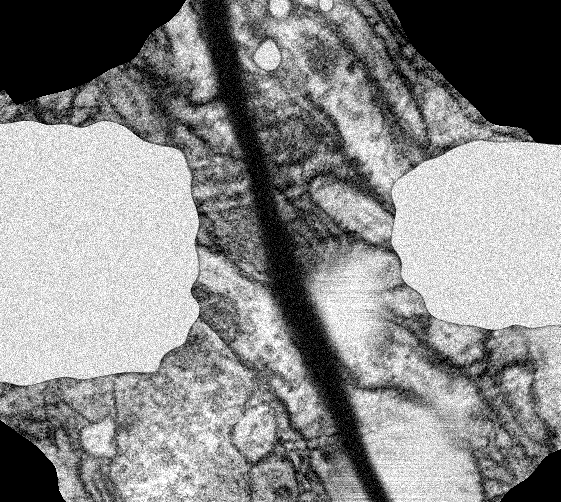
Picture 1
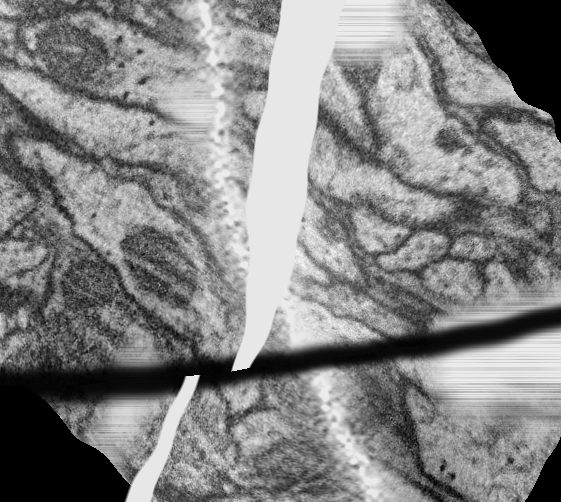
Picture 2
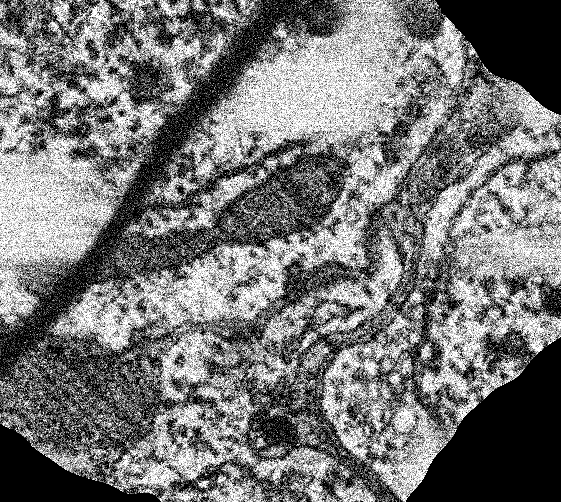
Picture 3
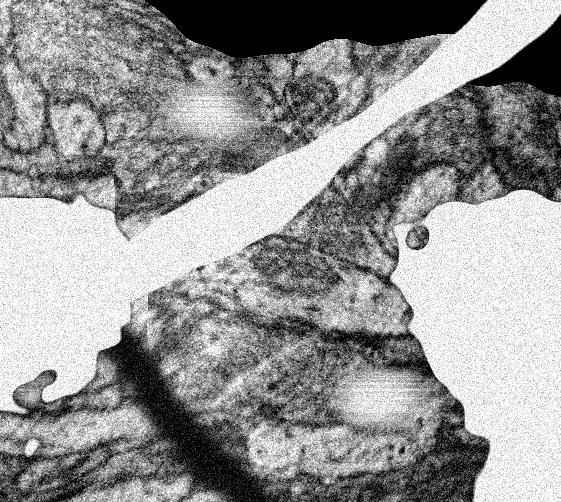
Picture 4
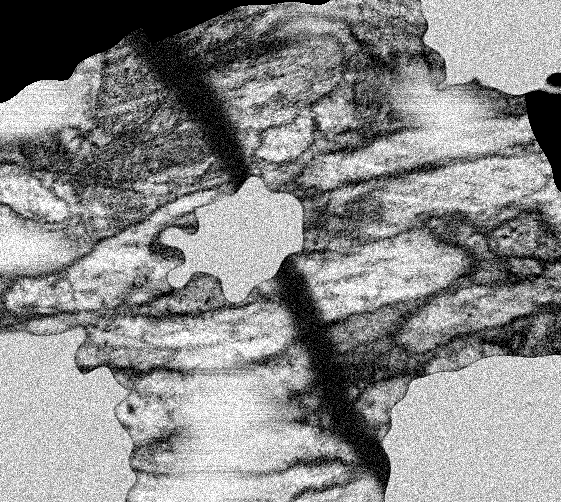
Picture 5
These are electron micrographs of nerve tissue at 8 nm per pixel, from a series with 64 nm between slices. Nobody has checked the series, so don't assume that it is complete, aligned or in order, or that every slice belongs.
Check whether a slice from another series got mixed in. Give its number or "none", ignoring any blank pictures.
3

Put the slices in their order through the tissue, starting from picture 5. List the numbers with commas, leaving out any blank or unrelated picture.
5, 2, 4, 1

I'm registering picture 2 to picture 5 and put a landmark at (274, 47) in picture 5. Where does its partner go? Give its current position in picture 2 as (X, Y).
(172, 489)

